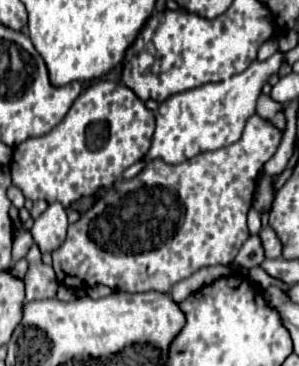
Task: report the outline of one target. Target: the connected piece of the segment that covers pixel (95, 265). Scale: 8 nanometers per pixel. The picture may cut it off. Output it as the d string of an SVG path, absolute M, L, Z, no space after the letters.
M258 114L246 120L238 142L214 152L202 152L180 164L152 160L132 180L118 180L76 224L70 224L64 244L52 252L54 272L62 286L90 288L104 284L122 292L170 292L172 286L204 266L230 264L250 236L246 216L252 206L256 180L264 164L274 156L282 132Z

